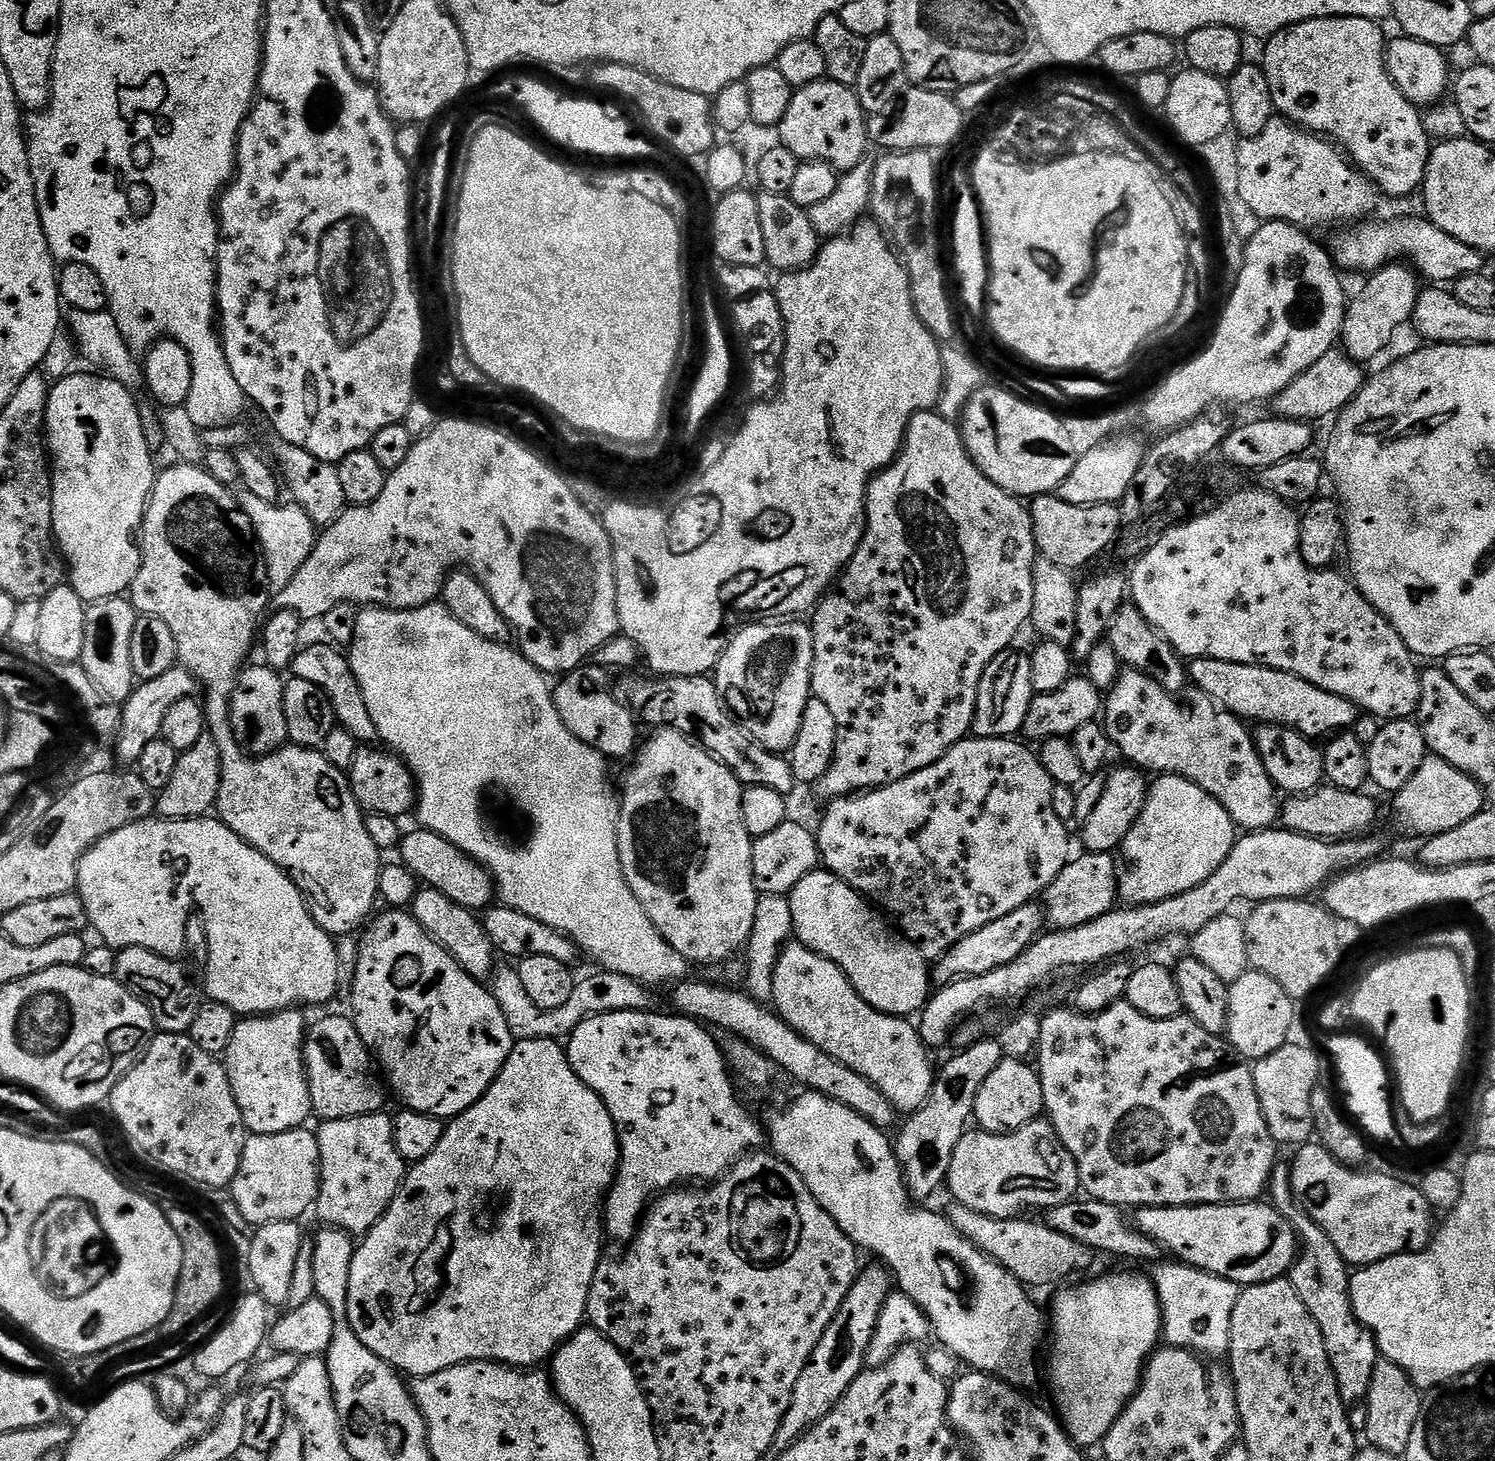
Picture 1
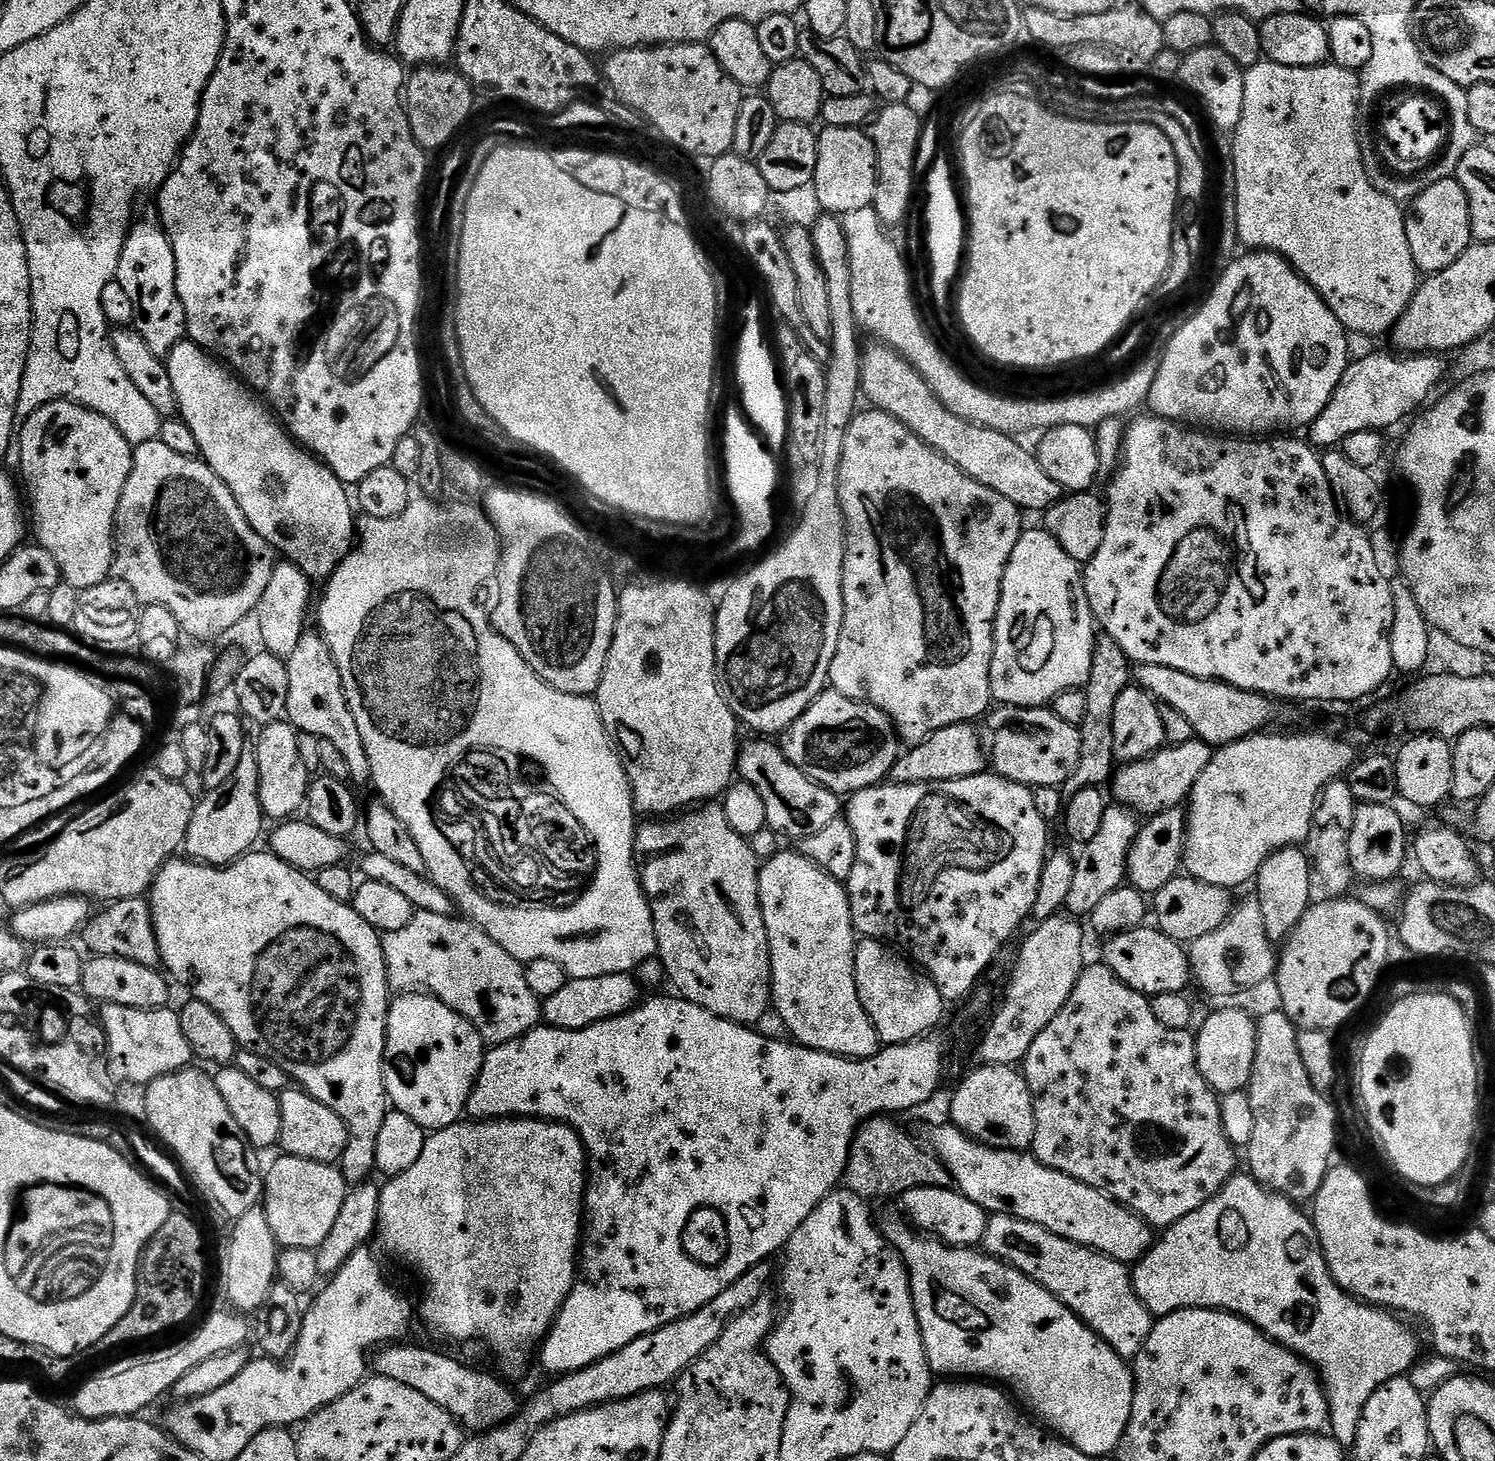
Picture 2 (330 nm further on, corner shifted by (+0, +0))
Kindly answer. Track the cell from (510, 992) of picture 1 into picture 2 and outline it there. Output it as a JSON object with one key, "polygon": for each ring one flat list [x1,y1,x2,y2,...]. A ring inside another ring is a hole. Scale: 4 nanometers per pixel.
{"polygon":[[417,912,416,916,410,922,410,926,406,926,403,930,394,930,393,932,383,933,382,936,382,954,386,958,386,978,388,979,389,989,393,993,403,994,406,992,415,992,417,990,427,992,429,996,436,996,442,1002,446,1002,446,1006,450,1006,450,1010,454,1010,458,1014,462,1014,470,1023,478,1030,478,1034,483,1038,485,1045,495,1046,505,1044,511,1040,516,1040,520,1036,525,1036,537,1027,542,1020,542,1004,537,1000,536,996,530,990,530,985,526,983,526,974,524,973,524,964,514,959,510,954,506,954,506,950,502,950,502,946,498,946,498,942,494,942,485,934,481,928,477,928,471,920,467,918,459,918,456,920,455,915,443,916,442,914,426,914,425,912]]}

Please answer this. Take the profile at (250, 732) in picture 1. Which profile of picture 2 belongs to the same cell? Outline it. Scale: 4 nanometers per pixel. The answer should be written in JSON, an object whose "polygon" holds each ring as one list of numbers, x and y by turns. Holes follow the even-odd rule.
{"polygon":[[245,750,238,770,222,782,222,786,205,791,199,797,194,814,190,818,190,830,186,830,183,851,191,859,210,864,213,868,226,868,248,855,257,847,260,831,266,825,266,817,258,798,258,762,255,751]]}

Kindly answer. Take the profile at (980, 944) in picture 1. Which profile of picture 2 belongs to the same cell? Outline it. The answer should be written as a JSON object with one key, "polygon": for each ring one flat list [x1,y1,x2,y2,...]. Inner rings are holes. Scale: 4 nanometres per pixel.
{"polygon":[[1113,803,1102,818,1102,830,1098,830,1095,838,1079,849,1075,857,1074,883,1070,886,1070,896,1066,905,1067,911,1076,918,1091,917,1092,912,1107,898,1114,894,1125,883,1128,874,1128,855,1142,827,1137,813,1124,805]]}

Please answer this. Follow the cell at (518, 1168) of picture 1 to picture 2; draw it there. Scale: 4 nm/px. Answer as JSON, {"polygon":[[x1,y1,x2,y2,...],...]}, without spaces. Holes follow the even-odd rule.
{"polygon":[[505,1118,503,1120,485,1120,483,1122,457,1122,451,1124,449,1128,437,1128,425,1139,422,1146,422,1156,418,1158,418,1162,414,1162,414,1166,410,1166,410,1170,406,1170,406,1174,398,1174,391,1177,381,1187,380,1205,378,1206,378,1241,396,1260,401,1260,408,1268,413,1268,420,1275,420,1280,424,1283,424,1297,421,1298,420,1304,418,1300,418,1316,425,1320,434,1331,440,1336,445,1336,448,1340,481,1340,484,1344,492,1347,494,1355,500,1359,500,1364,506,1371,512,1372,515,1368,524,1368,528,1364,528,1359,533,1359,534,1353,537,1351,538,1345,543,1341,544,1337,552,1328,556,1316,562,1310,562,1306,566,1302,566,1298,570,1294,573,1284,578,1279,578,1253,580,1250,580,1241,582,1239,582,1213,584,1210,584,1190,586,1187,586,1153,584,1144,580,1141,580,1135,575,1132,568,1124,561,1124,555,1120,537,1120,535,1118]]}

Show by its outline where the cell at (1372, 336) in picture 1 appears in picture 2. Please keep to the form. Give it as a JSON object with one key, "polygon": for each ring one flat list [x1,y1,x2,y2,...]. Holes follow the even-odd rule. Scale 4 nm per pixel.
{"polygon":[[1455,178,1434,182,1411,201,1404,222,1406,238,1410,242,1410,254,1414,254,1417,269,1424,274,1435,274,1454,266,1466,249,1472,247,1472,223,1470,222,1470,202,1466,190,1462,190]]}

